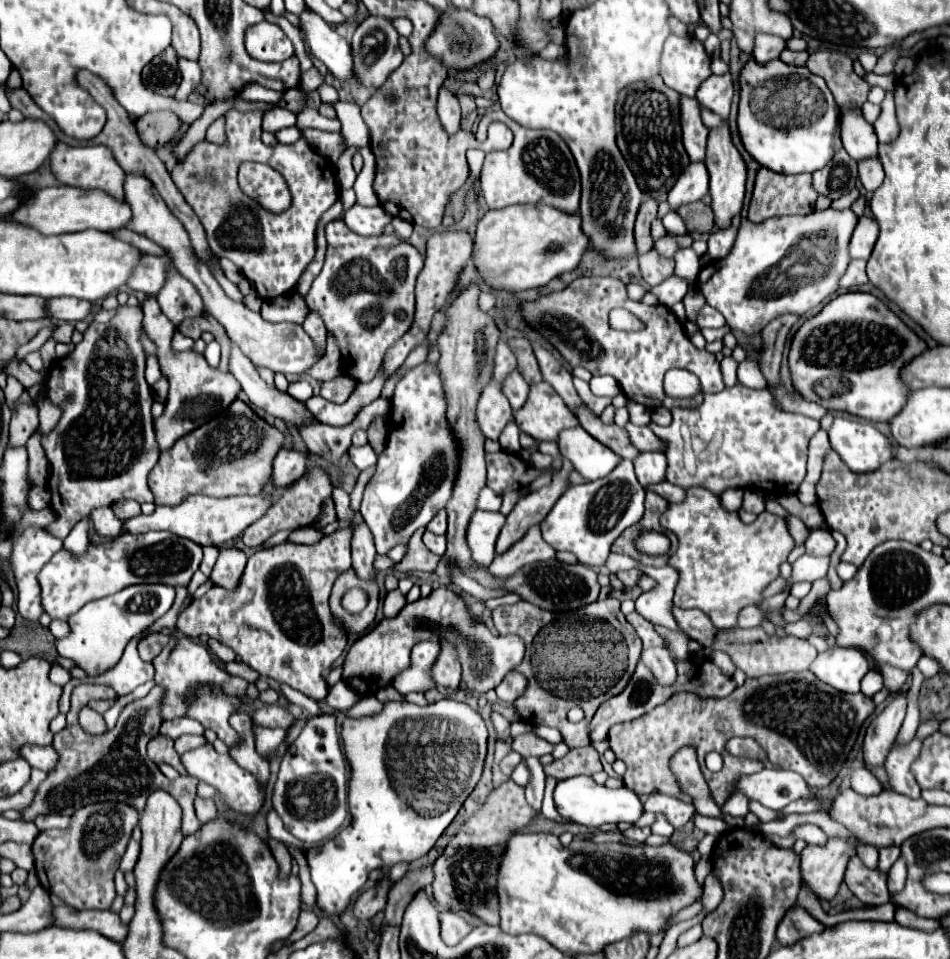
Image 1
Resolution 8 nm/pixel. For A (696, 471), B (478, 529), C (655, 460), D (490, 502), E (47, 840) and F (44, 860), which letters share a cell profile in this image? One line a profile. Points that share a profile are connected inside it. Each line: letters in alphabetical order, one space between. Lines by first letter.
A
B
C
D
E F

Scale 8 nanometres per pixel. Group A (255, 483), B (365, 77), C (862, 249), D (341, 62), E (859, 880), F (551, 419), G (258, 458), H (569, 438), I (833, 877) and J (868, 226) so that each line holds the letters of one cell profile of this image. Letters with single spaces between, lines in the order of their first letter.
A G
B
C J
D
E
F
H
I

